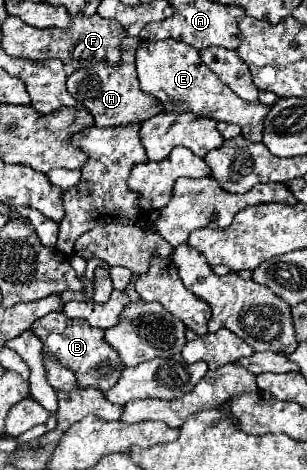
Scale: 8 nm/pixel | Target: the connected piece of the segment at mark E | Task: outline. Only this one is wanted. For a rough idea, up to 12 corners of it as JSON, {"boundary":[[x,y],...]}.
{"boundary":[[142,42],[142,92],[166,112],[232,122],[254,144],[270,106],[244,102],[196,48]]}

